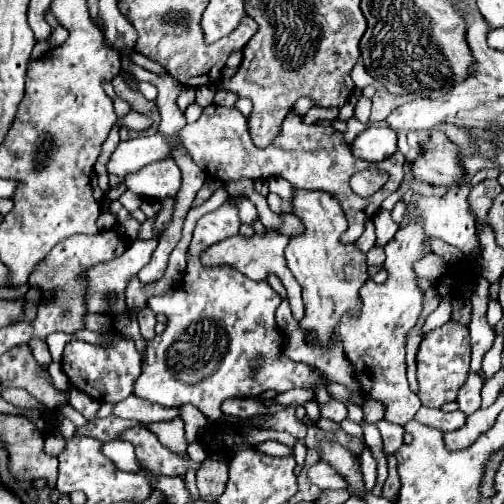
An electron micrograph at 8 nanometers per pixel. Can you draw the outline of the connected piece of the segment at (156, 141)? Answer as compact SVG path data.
M158 132L152 136L140 136L140 138L128 140L128 142L120 142L106 164L108 174L116 174L122 182L120 190L110 192L110 200L118 200L118 196L126 192L126 186L124 186L126 174L136 172L150 162L168 158L170 150L172 150L172 142L162 138Z

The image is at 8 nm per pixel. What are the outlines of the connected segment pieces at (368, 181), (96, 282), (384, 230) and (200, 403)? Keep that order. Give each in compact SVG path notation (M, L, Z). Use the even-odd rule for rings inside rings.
M368 168L368 170L354 174L352 180L350 180L350 186L358 196L368 198L374 192L378 192L386 180L388 180L386 172L380 172L378 168Z
M134 240L128 246L124 256L116 256L116 260L108 260L104 264L96 264L96 268L88 268L88 288L86 288L86 310L88 312L104 312L108 310L108 292L116 292L118 300L110 306L114 312L124 312L124 288L128 278L136 276L140 268L144 268L156 248L158 240Z
M382 208L372 216L372 222L376 226L376 246L384 248L392 240L392 236L396 234L398 226L392 222L390 210L382 210Z
M228 196L220 208L196 222L180 286L148 300L150 308L156 314L164 314L168 322L166 330L146 344L146 362L134 386L136 396L160 406L192 404L204 416L218 420L220 404L226 398L250 398L266 390L278 394L294 388L304 388L312 394L318 388L328 390L330 382L318 368L284 356L284 334L274 320L276 308L282 302L278 292L266 280L248 280L226 264L206 268L200 260L200 252L208 250L208 246L240 232L240 200L246 200L246 196Z

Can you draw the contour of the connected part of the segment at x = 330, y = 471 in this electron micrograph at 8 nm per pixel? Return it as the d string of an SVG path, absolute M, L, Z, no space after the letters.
M318 462L308 468L308 480L310 484L316 484L318 488L346 488L346 480L326 462Z

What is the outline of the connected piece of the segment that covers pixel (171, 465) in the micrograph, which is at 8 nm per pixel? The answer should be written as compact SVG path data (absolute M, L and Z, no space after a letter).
M144 426L130 428L130 430L126 430L124 434L121 434L118 439L132 442L134 448L136 448L136 456L154 474L182 476L188 468L196 468L198 470L198 466L194 462L190 462L188 456L178 456L178 454L170 452L168 448L164 448L158 442L158 438Z

